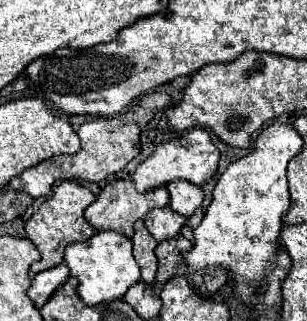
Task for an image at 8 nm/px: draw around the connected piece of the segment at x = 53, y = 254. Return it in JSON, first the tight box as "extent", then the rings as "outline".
{"extent":[25,181,95,273],"outline":[[[63,181],[55,189],[55,193],[29,217],[29,221],[25,223],[27,239],[41,253],[41,259],[31,265],[31,273],[39,273],[39,271],[45,271],[45,269],[51,269],[51,267],[61,265],[63,263],[63,251],[65,251],[65,247],[69,243],[89,239],[95,233],[95,229],[83,217],[83,211],[93,201],[95,201],[95,195],[87,187],[83,187],[77,181]]]}

